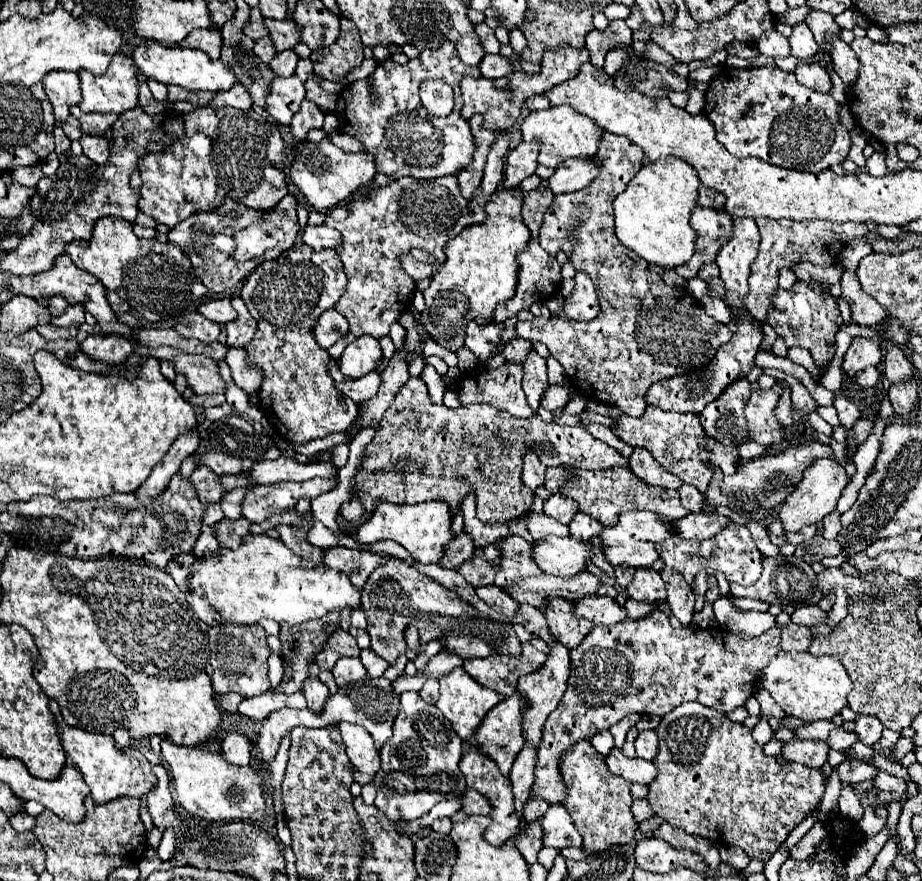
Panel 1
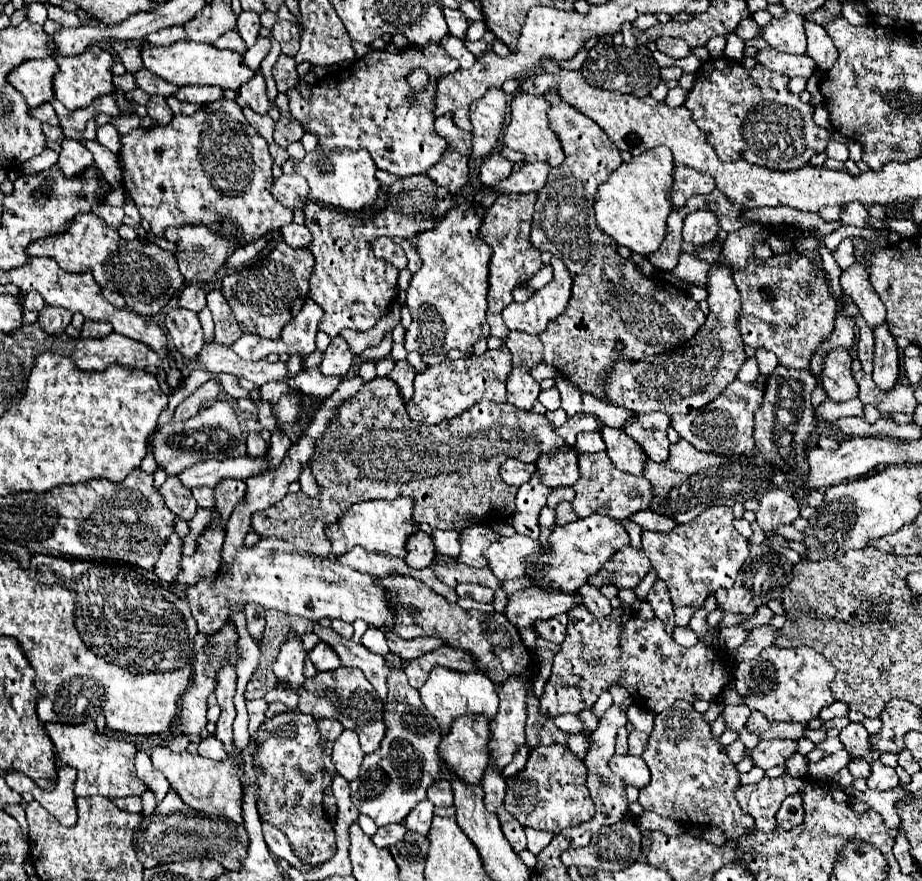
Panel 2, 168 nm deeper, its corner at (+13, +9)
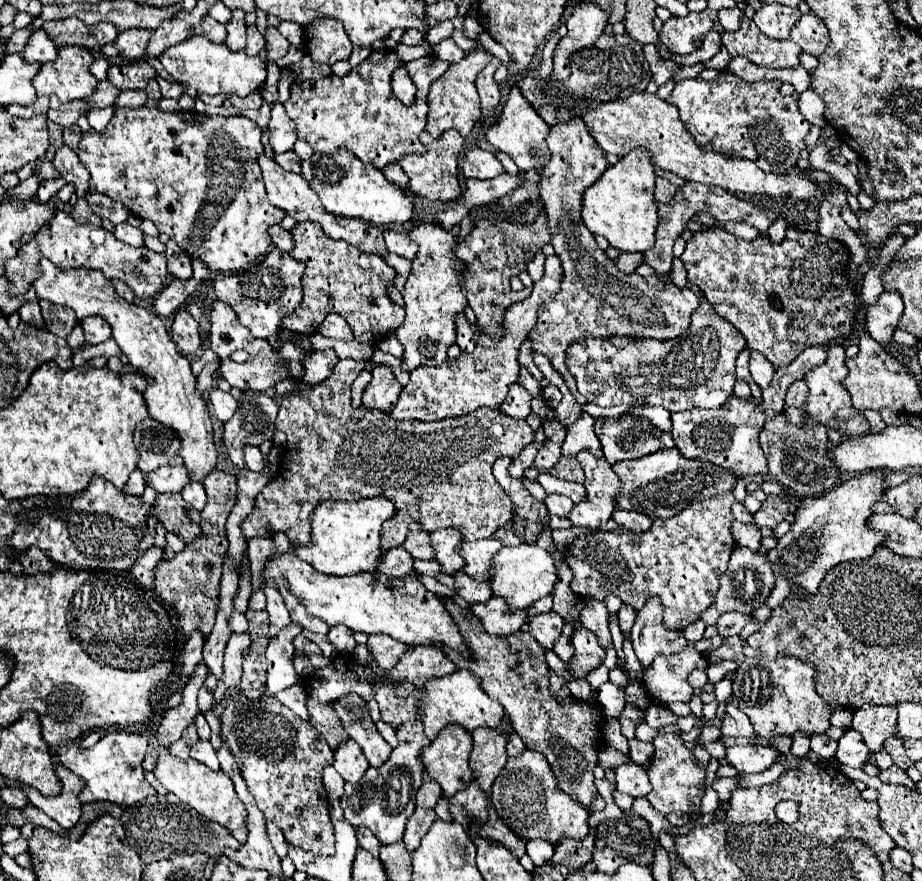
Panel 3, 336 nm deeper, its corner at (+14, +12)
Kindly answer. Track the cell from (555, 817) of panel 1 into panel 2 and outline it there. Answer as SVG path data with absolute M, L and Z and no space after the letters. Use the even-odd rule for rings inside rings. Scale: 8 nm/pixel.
M529 827L525 829L525 833L527 833L527 841L529 841L527 849L529 849L533 855L539 855L541 849L545 849L545 847L551 843L551 839L553 839L553 833L535 831L535 829L529 829Z

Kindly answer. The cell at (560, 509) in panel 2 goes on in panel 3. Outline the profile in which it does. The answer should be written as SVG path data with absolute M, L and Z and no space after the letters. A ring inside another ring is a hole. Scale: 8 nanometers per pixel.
M552 494L552 496L546 498L546 508L548 508L550 514L556 514L556 516L560 516L560 518L568 518L570 512L572 512L572 508L574 508L574 504L572 504L572 500L566 498L566 496Z

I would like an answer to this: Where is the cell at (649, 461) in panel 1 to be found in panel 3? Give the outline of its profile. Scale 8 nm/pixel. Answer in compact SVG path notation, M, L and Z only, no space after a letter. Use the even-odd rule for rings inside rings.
M628 416L598 418L596 436L602 442L604 458L610 464L620 460L634 460L652 454L660 448L675 447L671 433L660 432L660 438L652 438L654 426Z

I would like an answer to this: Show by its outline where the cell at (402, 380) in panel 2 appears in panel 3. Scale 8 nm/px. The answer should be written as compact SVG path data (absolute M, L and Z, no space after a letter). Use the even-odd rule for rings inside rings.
M376 366L372 370L372 382L364 390L362 404L366 408L378 408L390 412L396 406L400 392L402 384L394 378L392 370L388 366Z

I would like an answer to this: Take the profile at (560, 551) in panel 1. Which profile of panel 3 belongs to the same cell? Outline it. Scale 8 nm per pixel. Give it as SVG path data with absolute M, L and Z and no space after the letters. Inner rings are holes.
M496 538L476 540L476 542L462 542L460 556L466 560L464 572L476 580L490 580L492 576L492 560L494 554L500 550L502 542Z

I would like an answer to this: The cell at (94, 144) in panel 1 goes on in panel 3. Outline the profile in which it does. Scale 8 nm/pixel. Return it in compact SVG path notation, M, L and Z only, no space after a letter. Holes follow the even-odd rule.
M64 144L60 150L56 150L56 156L54 156L54 162L52 164L54 164L54 168L58 170L58 174L66 182L74 182L76 194L80 198L84 198L88 194L88 184L90 184L88 170L84 168L84 164L80 162L78 154L70 146Z

